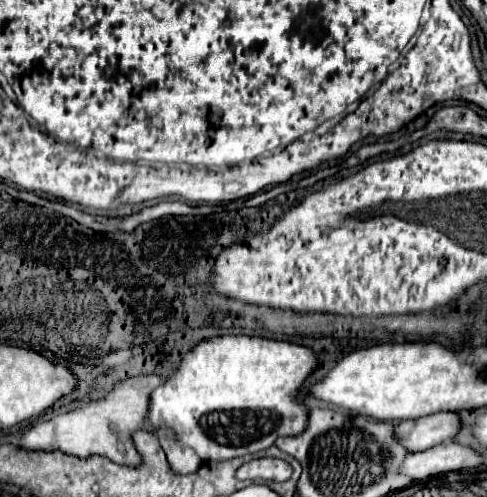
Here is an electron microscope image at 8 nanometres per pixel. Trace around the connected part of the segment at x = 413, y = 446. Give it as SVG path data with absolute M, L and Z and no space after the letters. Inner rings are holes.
M434 413L420 419L406 419L394 427L398 443L406 451L424 451L438 443L448 443L458 433L456 413Z

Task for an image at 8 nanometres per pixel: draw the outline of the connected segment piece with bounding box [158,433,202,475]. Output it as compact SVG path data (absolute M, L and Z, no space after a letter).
M158 433L158 437L160 437L160 445L162 445L162 449L164 449L166 457L168 457L168 463L174 473L190 475L190 473L194 473L200 467L202 461L192 449L182 447L176 441L170 441L170 439L166 439L160 433Z

